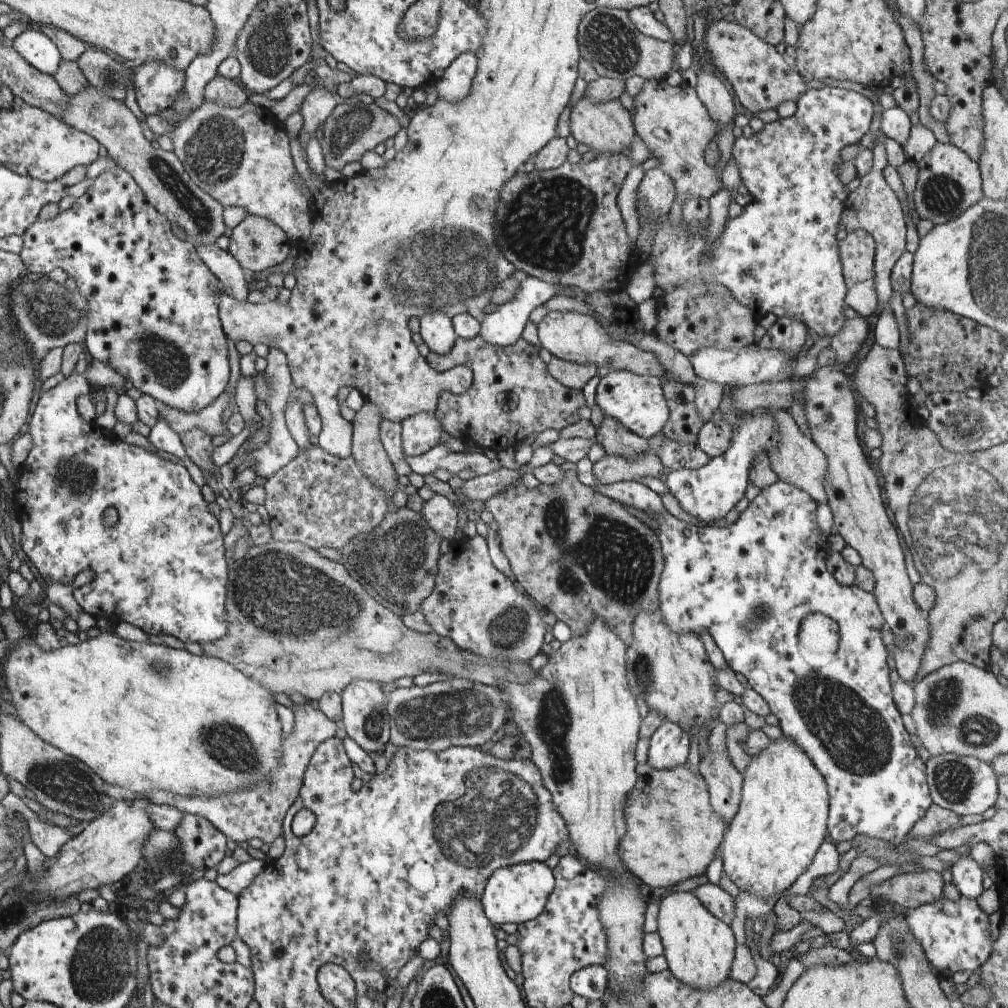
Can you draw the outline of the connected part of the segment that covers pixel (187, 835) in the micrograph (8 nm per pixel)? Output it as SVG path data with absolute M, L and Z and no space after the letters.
M185 813L175 833L184 860L196 870L216 869L229 854L226 836L202 816Z

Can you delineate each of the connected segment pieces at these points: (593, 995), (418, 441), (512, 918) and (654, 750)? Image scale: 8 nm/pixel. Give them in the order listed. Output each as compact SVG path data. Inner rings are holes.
M588 966L573 974L573 981L570 986L574 994L580 994L589 1002L601 1000L606 992L609 982L608 972L604 966Z
M421 412L401 422L401 441L405 456L420 456L441 442L442 422L436 412Z
M525 862L498 868L489 878L481 903L494 926L500 927L505 922L515 922L519 925L531 921L544 912L554 889L552 870L544 862Z
M666 720L649 738L646 763L656 770L671 769L686 764L690 752L690 735L681 726Z

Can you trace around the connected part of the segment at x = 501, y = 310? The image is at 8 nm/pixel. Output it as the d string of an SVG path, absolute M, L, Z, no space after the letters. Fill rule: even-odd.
M529 276L521 283L520 292L514 296L514 300L510 300L508 304L499 305L492 314L480 320L479 335L486 342L500 348L513 345L524 332L532 310L564 292L566 290L559 284L550 284Z

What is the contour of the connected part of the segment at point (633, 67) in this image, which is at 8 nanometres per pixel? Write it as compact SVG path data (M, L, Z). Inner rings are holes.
M598 7L591 10L582 18L577 37L581 45L582 58L594 66L600 77L622 80L638 75L646 80L658 79L658 76L668 76L666 72L672 66L674 43L662 42L642 34L634 26L629 11L624 9Z

